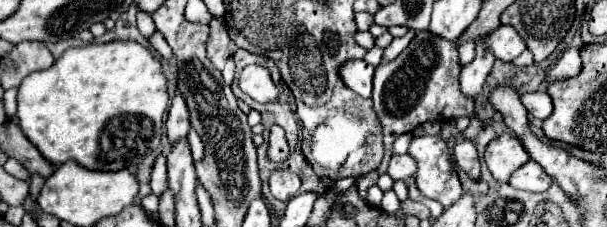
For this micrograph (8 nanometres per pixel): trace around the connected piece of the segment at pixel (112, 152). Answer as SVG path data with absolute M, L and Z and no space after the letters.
M108 42L108 44L88 44L82 48L70 48L66 50L50 68L40 70L40 72L32 72L20 86L18 86L18 120L20 120L20 128L24 132L24 136L40 150L40 154L54 166L60 166L66 160L74 160L80 166L88 168L88 170L106 170L106 172L116 172L122 168L136 168L132 166L134 162L138 162L144 154L150 154L158 148L160 144L160 134L162 134L162 116L164 110L168 106L168 88L166 88L166 78L162 74L160 62L150 54L148 48L144 48L138 42Z

